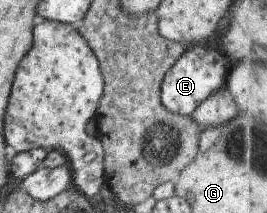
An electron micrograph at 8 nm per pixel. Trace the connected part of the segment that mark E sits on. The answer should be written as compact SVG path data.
M213 43L194 45L168 68L159 86L159 99L166 112L174 115L190 115L201 104L225 84L228 62L220 48Z

